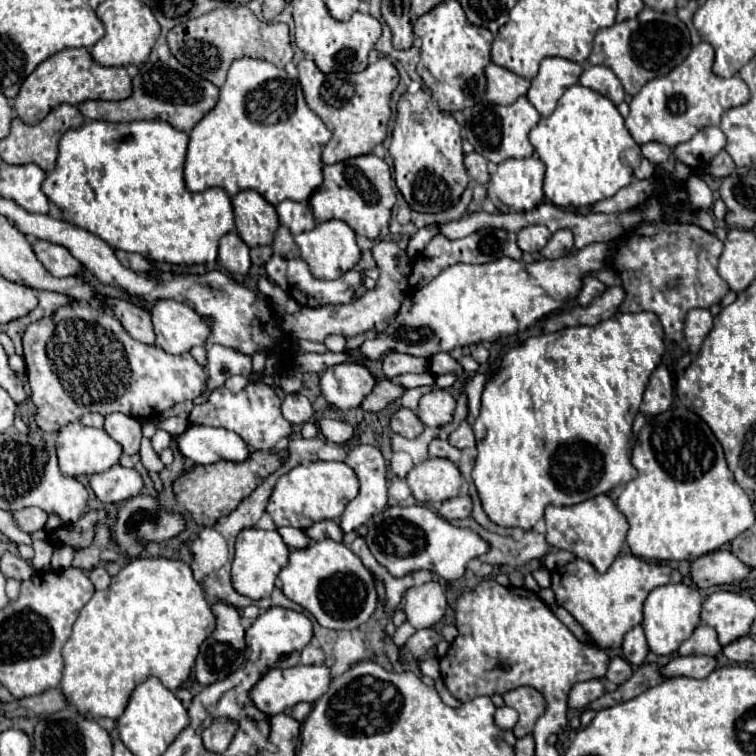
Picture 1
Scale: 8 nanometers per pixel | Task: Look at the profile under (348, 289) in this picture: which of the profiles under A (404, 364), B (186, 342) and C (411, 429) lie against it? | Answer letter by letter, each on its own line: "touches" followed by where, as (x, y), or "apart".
A: apart
B: apart
C: apart

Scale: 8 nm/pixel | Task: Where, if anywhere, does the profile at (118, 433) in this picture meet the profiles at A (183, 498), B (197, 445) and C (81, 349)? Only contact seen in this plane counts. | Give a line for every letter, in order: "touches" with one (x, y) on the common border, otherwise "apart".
A: apart
B: apart
C: touches (122, 413)

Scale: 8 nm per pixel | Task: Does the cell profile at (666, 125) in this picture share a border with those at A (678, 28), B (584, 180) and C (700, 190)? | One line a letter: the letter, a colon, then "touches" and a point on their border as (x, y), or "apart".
A: touches (665, 74)
B: touches (630, 133)
C: apart

